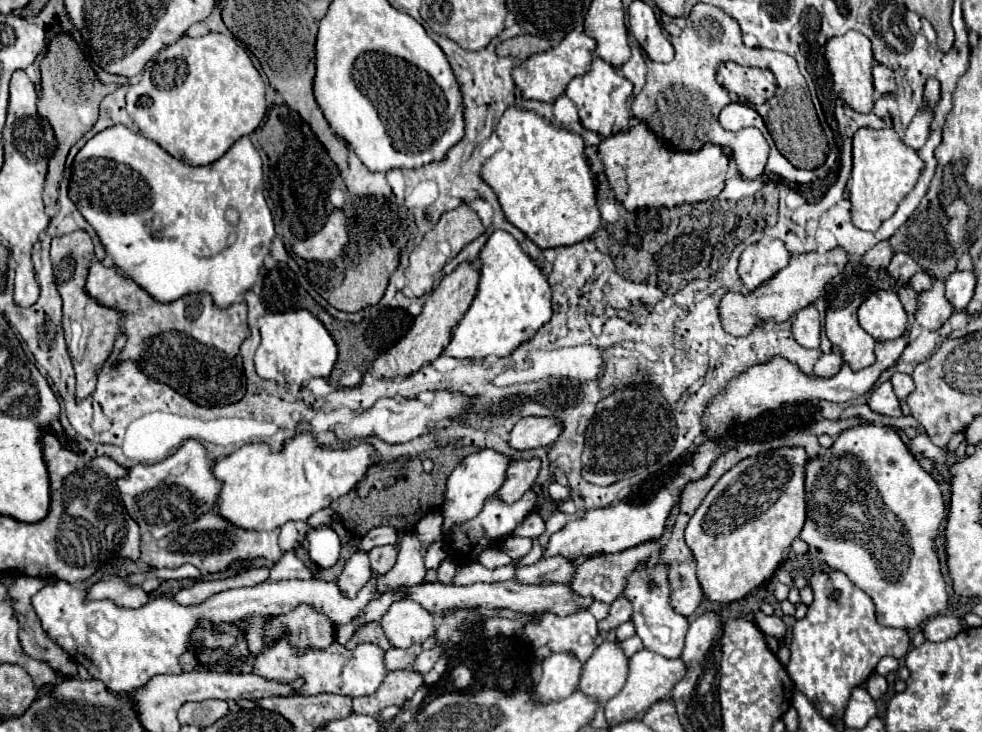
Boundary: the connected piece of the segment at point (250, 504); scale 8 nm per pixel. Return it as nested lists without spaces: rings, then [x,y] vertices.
[[[299,434],[293,440],[285,444],[281,452],[271,452],[267,444],[249,444],[233,454],[215,460],[211,464],[213,476],[221,482],[221,490],[215,500],[217,514],[231,522],[237,528],[243,530],[273,530],[277,526],[283,526],[285,522],[293,520],[307,520],[311,514],[327,508],[333,500],[337,500],[343,494],[349,494],[355,484],[365,476],[367,468],[371,466],[371,456],[373,448],[367,442],[361,442],[353,448],[339,448],[339,450],[329,450],[317,446],[311,434]]]

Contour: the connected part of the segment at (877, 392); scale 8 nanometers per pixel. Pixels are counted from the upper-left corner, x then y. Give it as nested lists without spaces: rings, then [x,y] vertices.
[[[883,382],[881,386],[877,386],[871,392],[867,404],[877,414],[883,414],[883,416],[901,416],[901,406],[899,406],[897,396],[893,394],[891,382]]]

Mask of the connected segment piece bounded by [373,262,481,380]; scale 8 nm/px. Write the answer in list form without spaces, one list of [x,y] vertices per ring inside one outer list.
[[[461,262],[451,274],[447,274],[441,280],[441,284],[431,292],[431,296],[427,298],[423,312],[415,318],[407,336],[401,338],[389,352],[381,354],[373,362],[373,374],[377,378],[385,378],[385,380],[387,378],[405,378],[405,376],[417,372],[421,366],[431,364],[449,346],[453,328],[461,322],[461,318],[465,316],[465,312],[469,310],[469,306],[477,294],[479,278],[481,278],[481,272],[471,262]]]

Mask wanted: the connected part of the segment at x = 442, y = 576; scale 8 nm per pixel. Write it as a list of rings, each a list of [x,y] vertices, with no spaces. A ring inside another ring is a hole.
[[[443,560],[441,566],[439,566],[439,582],[453,584],[453,580],[455,580],[455,564]]]

